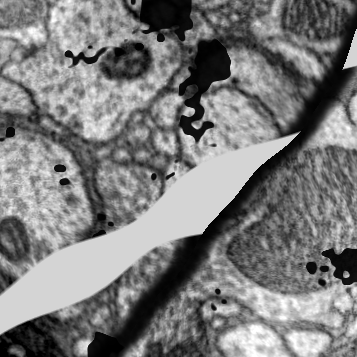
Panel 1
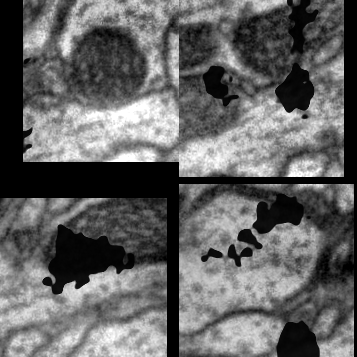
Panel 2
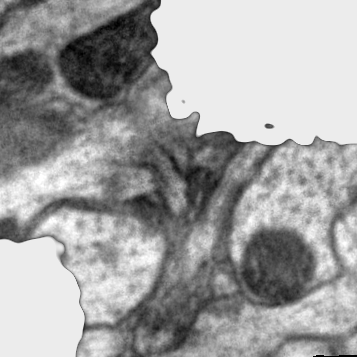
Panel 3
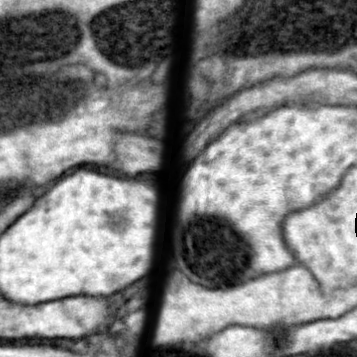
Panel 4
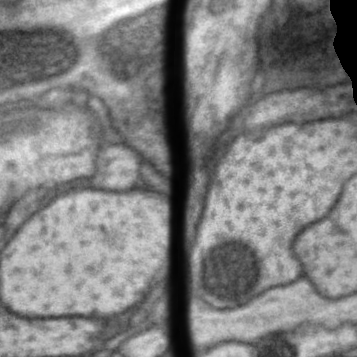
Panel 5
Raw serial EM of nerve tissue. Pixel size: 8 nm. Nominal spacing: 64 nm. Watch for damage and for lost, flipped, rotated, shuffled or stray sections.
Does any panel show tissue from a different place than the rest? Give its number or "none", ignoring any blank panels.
1

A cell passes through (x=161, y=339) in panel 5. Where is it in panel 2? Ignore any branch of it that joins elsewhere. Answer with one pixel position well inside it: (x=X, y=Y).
(x=327, y=320)

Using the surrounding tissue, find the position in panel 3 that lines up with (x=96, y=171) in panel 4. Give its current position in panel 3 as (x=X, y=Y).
(x=82, y=204)

